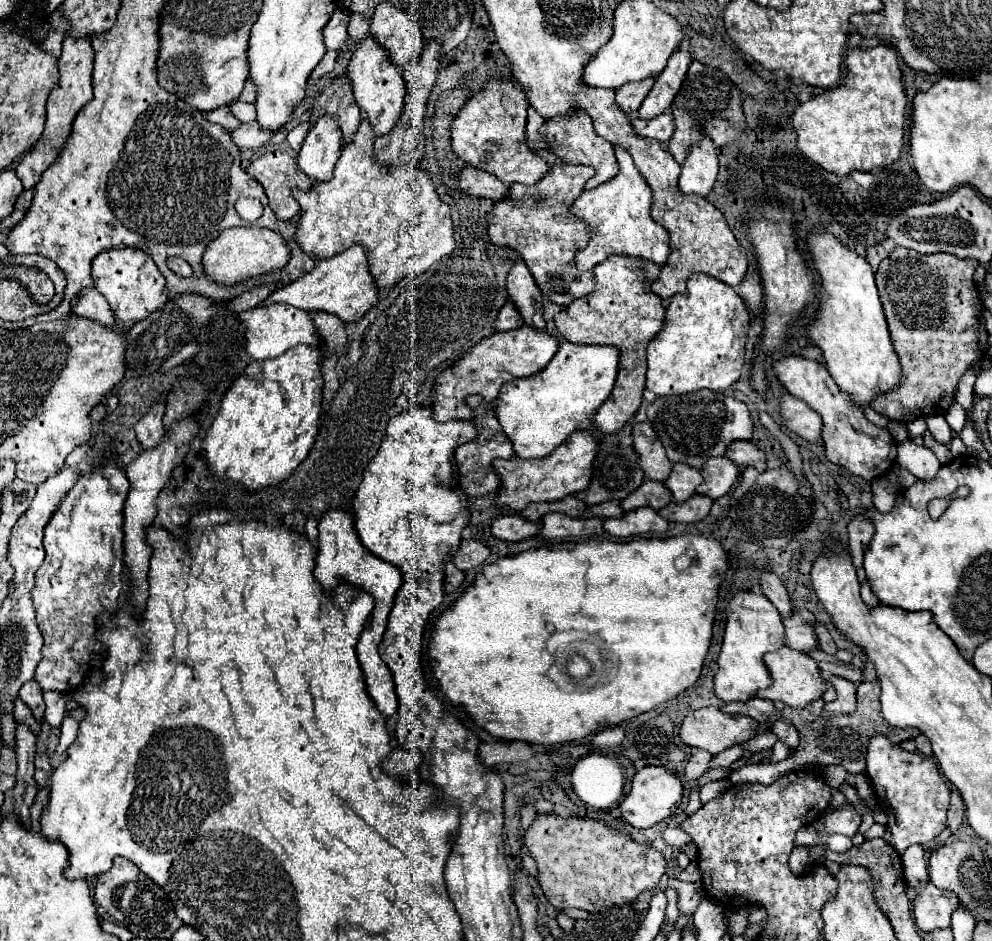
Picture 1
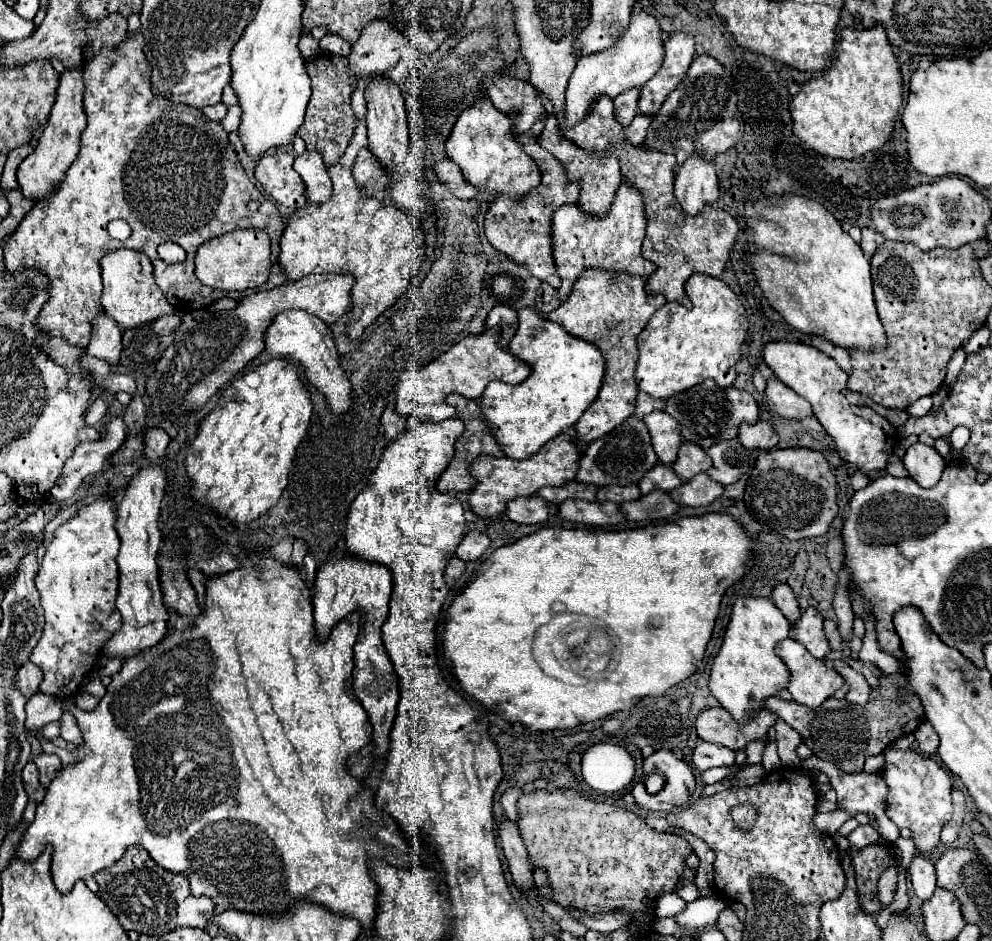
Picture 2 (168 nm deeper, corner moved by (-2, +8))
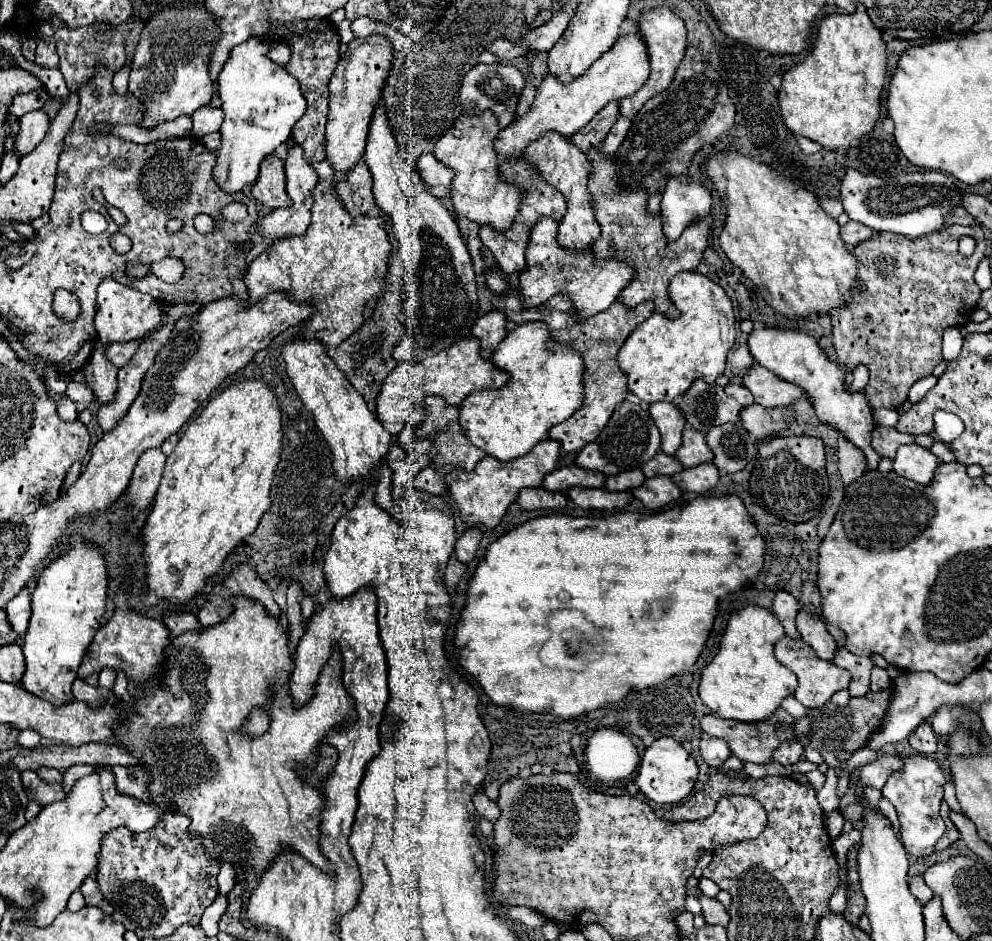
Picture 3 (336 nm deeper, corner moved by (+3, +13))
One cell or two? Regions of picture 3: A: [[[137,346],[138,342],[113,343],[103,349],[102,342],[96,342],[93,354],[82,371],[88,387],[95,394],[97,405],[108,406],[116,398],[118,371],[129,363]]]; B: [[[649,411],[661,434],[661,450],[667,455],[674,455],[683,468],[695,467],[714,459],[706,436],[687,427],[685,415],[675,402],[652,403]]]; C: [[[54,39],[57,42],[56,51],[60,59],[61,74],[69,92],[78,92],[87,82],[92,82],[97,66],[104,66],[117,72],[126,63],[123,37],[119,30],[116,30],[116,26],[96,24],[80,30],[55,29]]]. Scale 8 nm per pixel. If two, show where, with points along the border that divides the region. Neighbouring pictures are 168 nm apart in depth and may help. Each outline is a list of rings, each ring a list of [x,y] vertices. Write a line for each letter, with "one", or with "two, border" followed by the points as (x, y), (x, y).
A: two, border (105, 349), (105, 358), (118, 369)
B: two, border (686, 426), (682, 431), (681, 442), (674, 456)
C: one

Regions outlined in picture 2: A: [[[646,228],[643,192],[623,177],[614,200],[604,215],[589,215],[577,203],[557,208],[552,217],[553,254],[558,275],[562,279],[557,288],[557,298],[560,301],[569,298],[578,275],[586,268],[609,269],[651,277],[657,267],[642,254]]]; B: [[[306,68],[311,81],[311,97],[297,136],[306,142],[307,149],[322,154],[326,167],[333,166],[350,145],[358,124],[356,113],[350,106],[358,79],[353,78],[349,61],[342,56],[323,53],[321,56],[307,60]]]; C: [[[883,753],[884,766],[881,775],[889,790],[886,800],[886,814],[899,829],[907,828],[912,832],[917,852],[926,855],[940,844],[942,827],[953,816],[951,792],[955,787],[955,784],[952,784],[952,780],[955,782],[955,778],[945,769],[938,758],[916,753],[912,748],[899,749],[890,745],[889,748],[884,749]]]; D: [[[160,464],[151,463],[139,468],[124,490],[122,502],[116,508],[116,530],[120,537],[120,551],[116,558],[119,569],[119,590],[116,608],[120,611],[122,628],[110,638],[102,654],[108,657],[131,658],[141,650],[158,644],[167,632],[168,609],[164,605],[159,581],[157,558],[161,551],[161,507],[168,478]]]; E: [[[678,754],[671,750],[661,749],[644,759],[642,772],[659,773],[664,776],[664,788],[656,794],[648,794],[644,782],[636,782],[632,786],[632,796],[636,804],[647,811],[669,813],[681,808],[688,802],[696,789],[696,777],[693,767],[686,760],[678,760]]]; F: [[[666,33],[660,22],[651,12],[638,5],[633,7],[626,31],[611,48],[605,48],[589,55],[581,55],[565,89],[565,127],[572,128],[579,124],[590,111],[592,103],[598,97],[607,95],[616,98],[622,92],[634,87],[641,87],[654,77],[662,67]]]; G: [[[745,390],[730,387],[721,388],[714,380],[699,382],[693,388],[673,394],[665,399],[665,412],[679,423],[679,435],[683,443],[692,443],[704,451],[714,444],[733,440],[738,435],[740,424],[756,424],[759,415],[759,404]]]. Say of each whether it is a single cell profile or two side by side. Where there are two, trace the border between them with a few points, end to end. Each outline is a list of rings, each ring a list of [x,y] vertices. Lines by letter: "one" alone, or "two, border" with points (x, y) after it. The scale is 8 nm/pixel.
A: one
B: one
C: one
D: one
E: one
F: one
G: one

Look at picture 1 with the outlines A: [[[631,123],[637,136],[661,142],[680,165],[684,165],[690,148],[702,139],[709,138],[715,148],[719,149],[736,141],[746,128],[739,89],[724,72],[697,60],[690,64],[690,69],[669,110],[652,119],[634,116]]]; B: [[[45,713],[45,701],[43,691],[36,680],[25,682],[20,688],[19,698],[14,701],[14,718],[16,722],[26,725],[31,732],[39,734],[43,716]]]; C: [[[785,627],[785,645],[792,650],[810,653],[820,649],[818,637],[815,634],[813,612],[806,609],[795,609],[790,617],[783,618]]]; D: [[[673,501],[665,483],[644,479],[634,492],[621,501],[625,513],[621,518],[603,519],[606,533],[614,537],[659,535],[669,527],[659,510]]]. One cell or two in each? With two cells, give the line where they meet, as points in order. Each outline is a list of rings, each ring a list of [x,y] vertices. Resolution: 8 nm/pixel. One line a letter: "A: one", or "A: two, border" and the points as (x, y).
A: two, border (669, 110), (673, 120), (673, 132), (665, 145)
B: two, border (19, 698), (30, 711), (40, 724)
C: one
D: two, border (658, 511), (651, 507), (643, 506), (625, 512)

